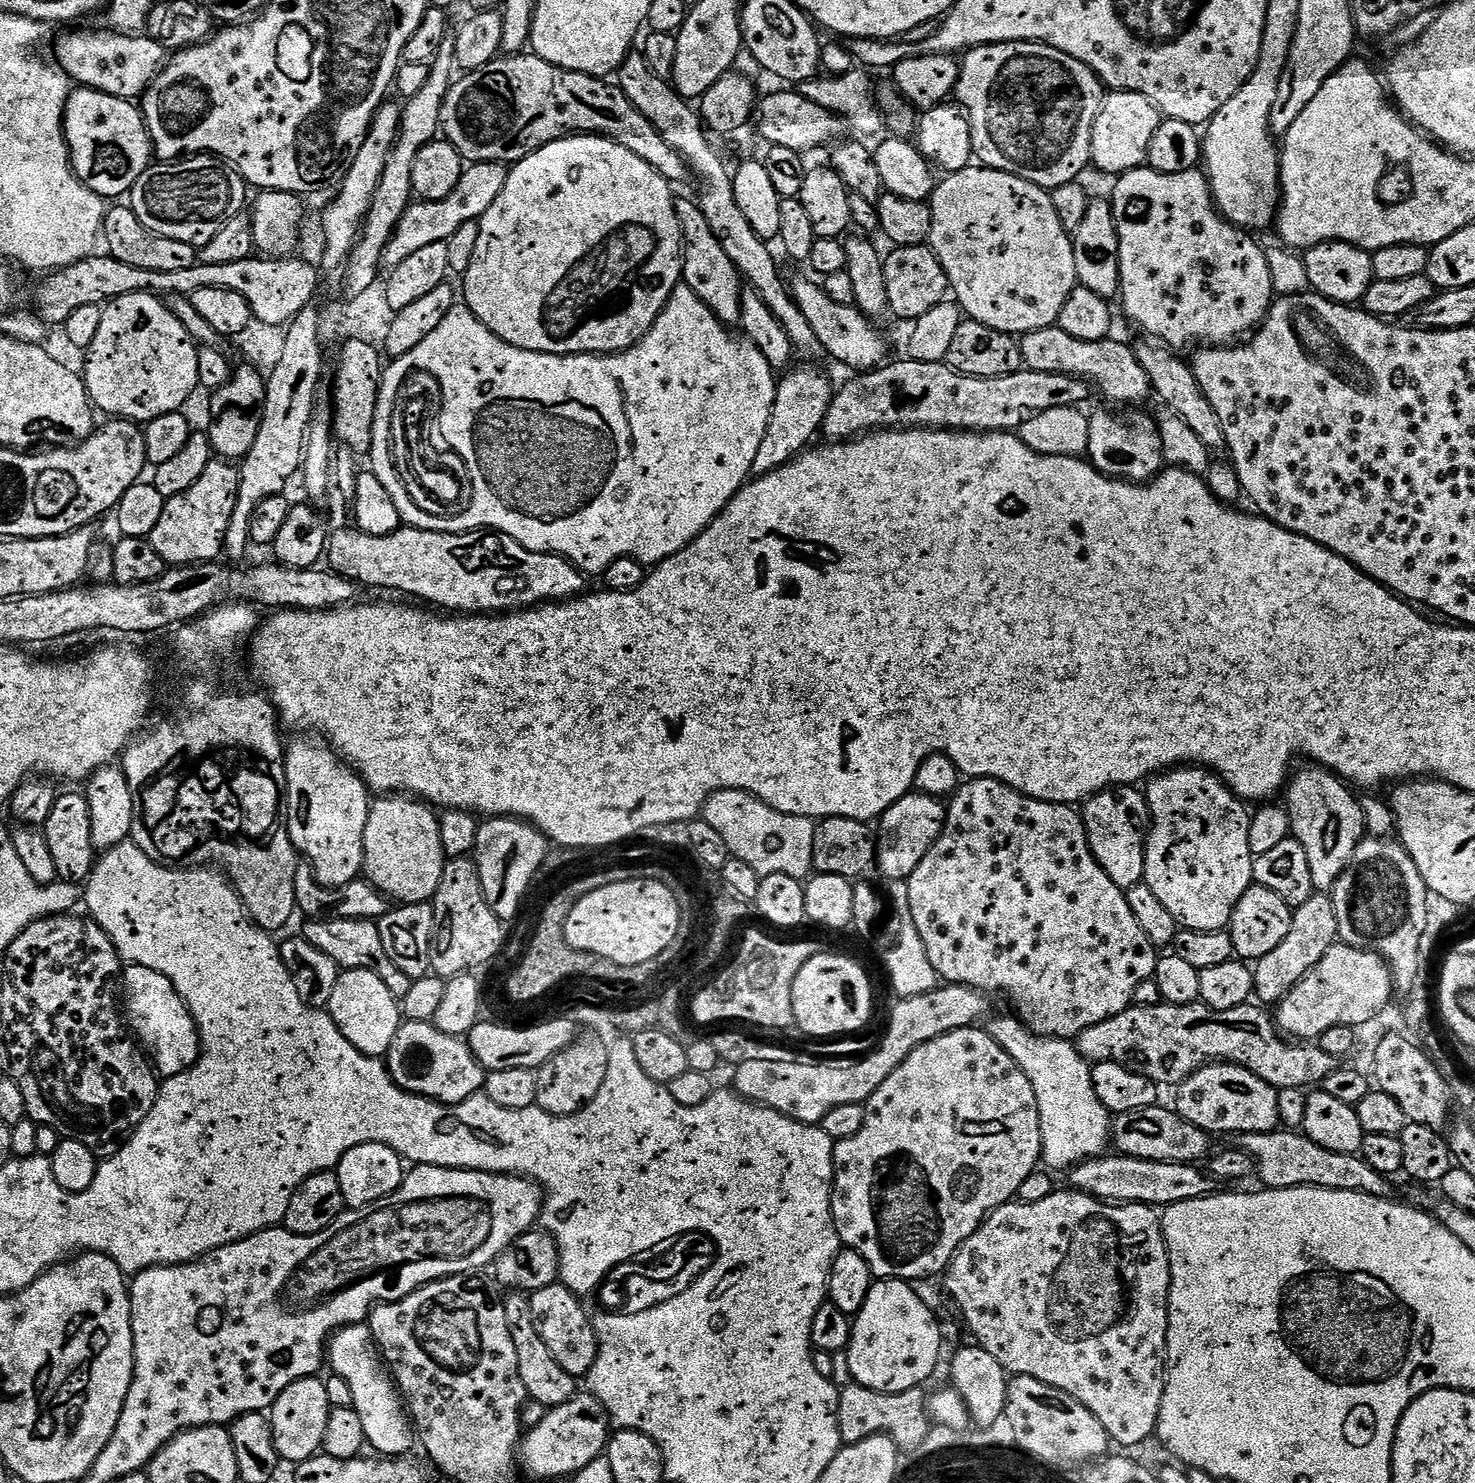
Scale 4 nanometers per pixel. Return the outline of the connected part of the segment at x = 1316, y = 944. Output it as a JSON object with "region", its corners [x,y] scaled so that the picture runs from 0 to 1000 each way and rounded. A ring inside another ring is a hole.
{"region":[[[890,603],[883,611],[877,613],[875,630],[872,630],[872,635],[866,638],[866,641],[861,641],[858,646],[851,648],[849,653],[850,659],[850,672],[855,678],[867,678],[875,668],[885,658],[893,649],[907,635],[907,619],[903,610],[902,604]]]}

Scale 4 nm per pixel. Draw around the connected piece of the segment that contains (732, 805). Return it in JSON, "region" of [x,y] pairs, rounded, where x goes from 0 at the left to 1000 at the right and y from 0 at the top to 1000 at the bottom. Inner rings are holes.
{"region":[[[503,533],[485,534],[477,541],[476,552],[492,567],[494,577],[514,587],[516,592],[522,589],[536,589],[536,592],[544,594],[551,590],[552,562],[554,554],[548,550],[530,549],[513,537]]]}

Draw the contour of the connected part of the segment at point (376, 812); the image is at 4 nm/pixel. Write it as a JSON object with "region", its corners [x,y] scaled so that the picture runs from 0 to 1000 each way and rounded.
{"region":[[[263,535],[252,540],[247,563],[246,590],[249,595],[272,610],[289,610],[295,604],[300,595],[302,582],[298,552],[294,543],[277,535]]]}

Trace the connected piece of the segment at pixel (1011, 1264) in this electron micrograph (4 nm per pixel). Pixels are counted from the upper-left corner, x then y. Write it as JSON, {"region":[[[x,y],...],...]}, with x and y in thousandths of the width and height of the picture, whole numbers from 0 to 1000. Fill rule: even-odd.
{"region":[[[715,802],[706,811],[693,812],[684,811],[675,815],[670,819],[665,828],[648,844],[648,848],[639,858],[640,869],[644,876],[648,879],[651,887],[664,908],[677,916],[677,920],[684,927],[698,928],[709,934],[715,935],[725,940],[750,962],[752,970],[767,978],[769,975],[776,973],[783,968],[784,959],[786,957],[788,940],[791,931],[792,915],[792,873],[793,873],[793,848],[792,842],[789,840],[789,829],[787,821],[783,814],[778,812],[760,812],[749,811],[743,806],[735,804]]]}

